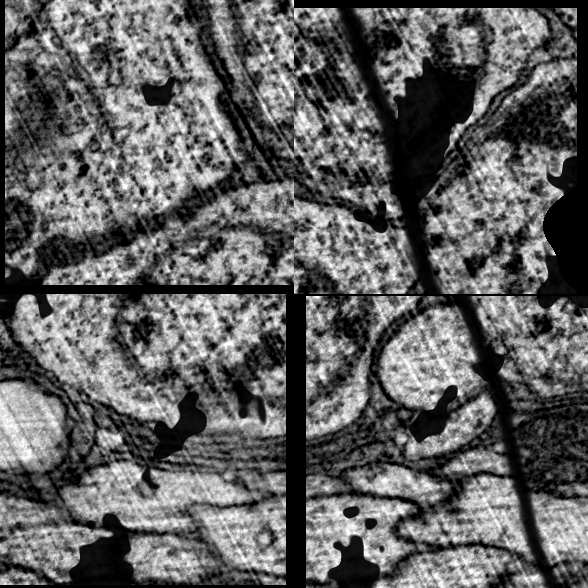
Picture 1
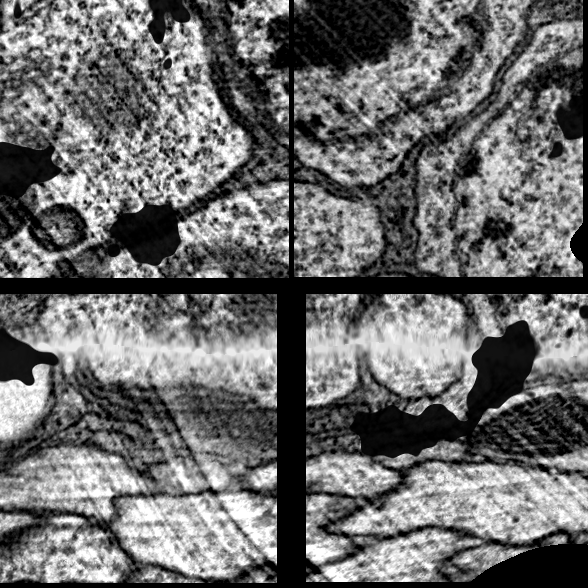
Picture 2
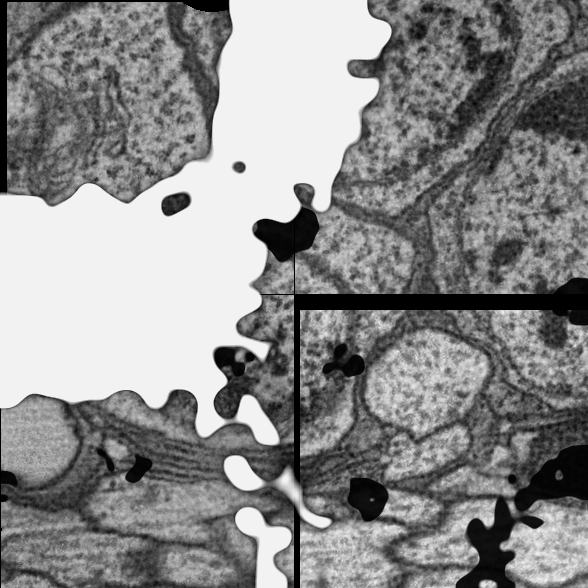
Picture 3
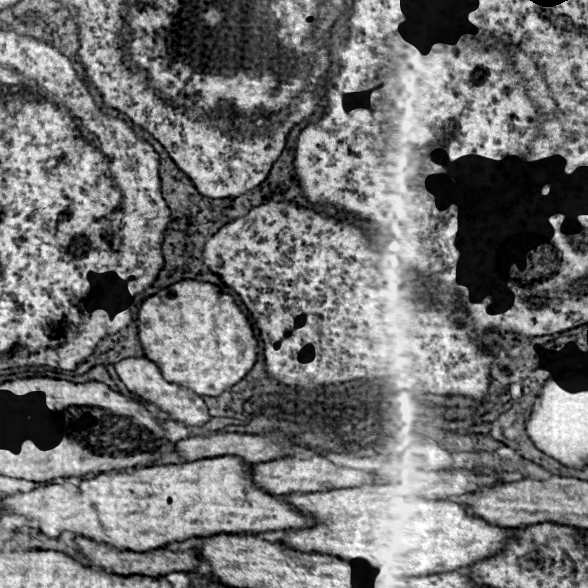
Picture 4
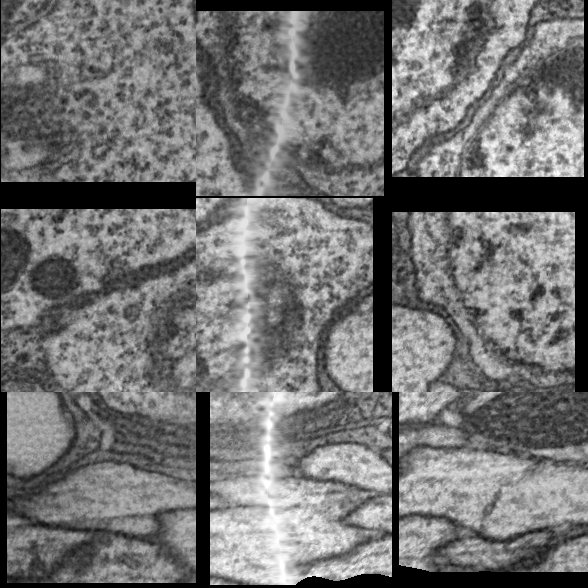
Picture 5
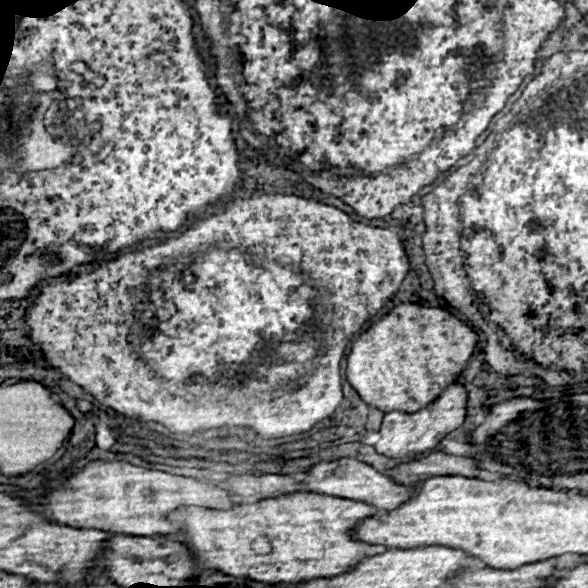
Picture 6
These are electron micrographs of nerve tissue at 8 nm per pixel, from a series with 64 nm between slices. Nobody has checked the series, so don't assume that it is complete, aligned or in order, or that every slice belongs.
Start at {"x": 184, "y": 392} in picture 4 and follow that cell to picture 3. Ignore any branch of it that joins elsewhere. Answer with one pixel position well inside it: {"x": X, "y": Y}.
{"x": 411, "y": 458}

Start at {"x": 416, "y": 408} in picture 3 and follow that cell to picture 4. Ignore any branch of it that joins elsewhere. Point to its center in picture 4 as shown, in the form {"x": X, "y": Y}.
{"x": 199, "y": 339}

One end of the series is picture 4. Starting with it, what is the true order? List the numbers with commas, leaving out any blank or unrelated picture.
4, 2, 5, 6, 1, 3

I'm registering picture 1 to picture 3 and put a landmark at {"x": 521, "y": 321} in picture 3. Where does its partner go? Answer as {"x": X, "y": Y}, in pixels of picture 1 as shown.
{"x": 508, "y": 313}

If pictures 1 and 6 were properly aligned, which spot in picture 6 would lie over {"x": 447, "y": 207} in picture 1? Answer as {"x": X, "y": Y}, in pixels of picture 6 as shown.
{"x": 480, "y": 194}

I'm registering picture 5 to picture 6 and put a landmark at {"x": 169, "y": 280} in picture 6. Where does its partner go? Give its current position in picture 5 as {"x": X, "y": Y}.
{"x": 169, "y": 303}

